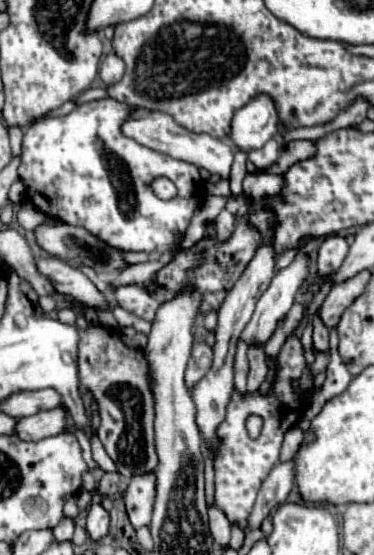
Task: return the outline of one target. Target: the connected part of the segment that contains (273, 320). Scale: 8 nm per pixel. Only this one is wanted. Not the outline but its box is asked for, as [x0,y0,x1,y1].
[247,253,311,343]

